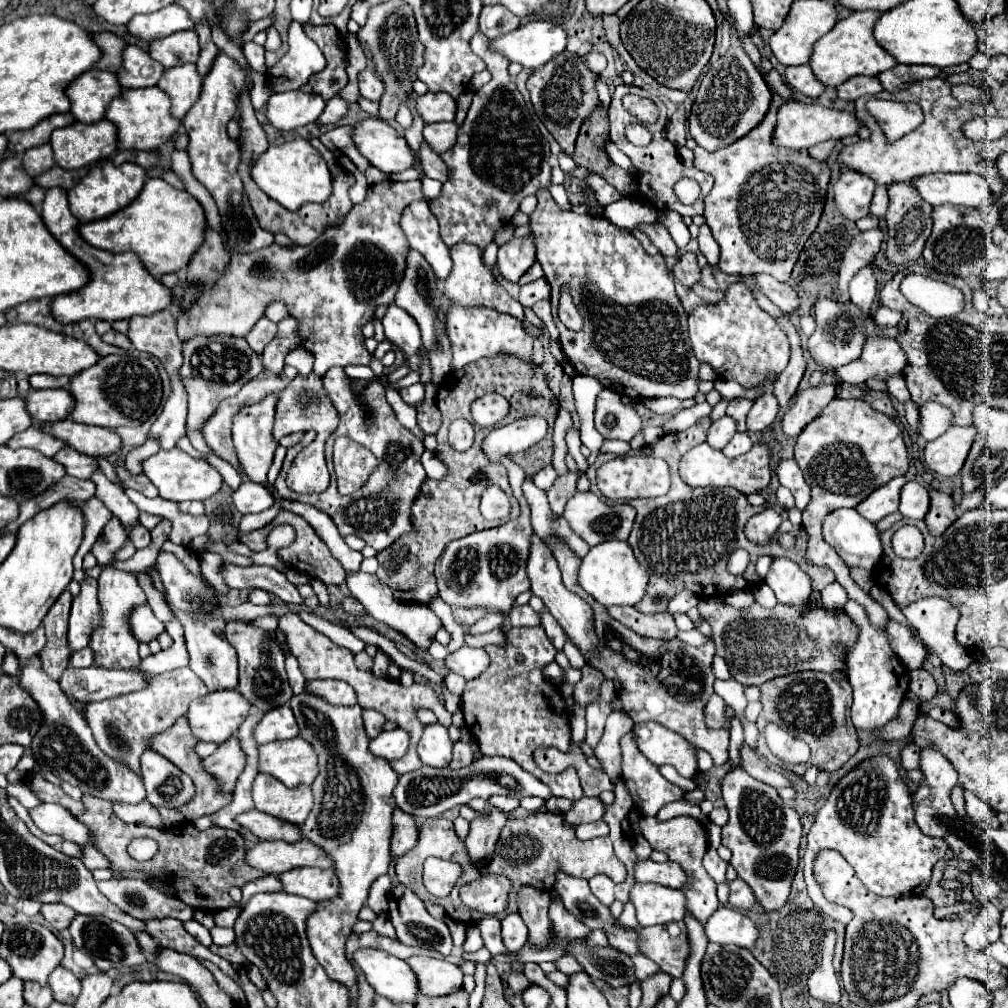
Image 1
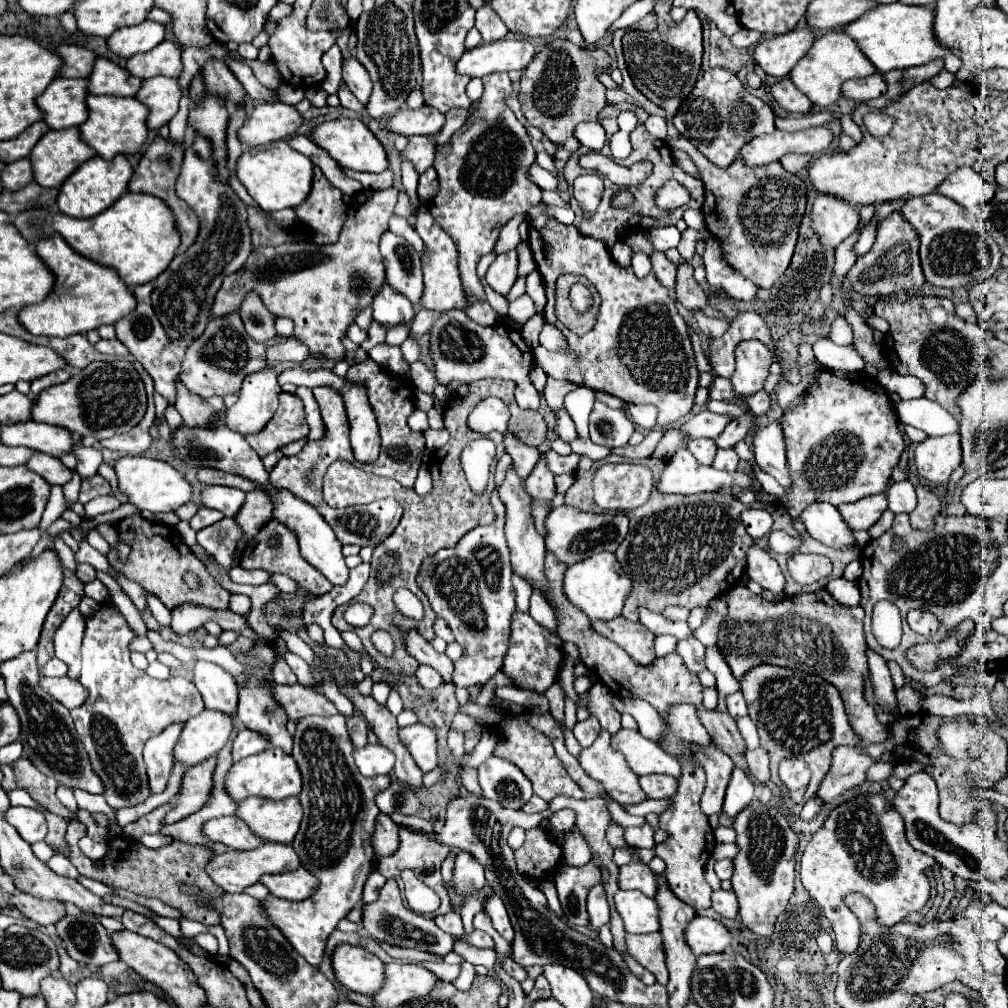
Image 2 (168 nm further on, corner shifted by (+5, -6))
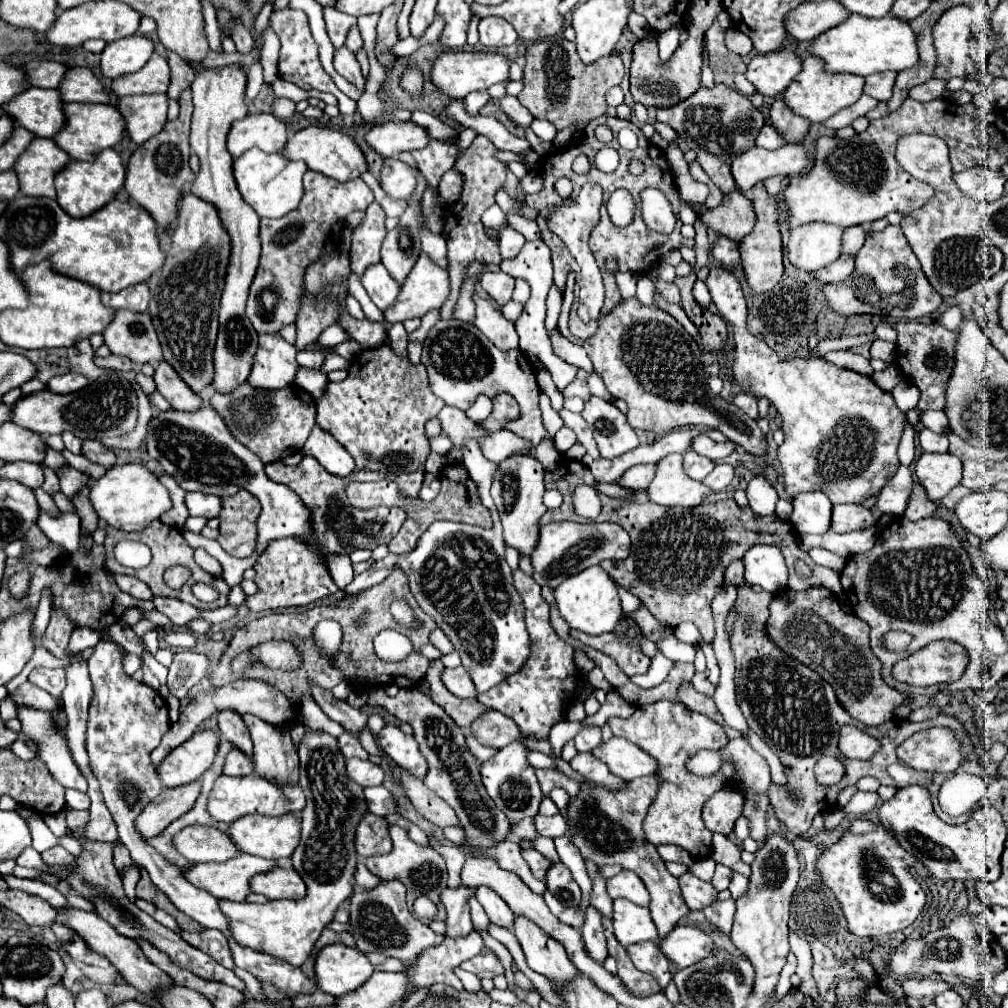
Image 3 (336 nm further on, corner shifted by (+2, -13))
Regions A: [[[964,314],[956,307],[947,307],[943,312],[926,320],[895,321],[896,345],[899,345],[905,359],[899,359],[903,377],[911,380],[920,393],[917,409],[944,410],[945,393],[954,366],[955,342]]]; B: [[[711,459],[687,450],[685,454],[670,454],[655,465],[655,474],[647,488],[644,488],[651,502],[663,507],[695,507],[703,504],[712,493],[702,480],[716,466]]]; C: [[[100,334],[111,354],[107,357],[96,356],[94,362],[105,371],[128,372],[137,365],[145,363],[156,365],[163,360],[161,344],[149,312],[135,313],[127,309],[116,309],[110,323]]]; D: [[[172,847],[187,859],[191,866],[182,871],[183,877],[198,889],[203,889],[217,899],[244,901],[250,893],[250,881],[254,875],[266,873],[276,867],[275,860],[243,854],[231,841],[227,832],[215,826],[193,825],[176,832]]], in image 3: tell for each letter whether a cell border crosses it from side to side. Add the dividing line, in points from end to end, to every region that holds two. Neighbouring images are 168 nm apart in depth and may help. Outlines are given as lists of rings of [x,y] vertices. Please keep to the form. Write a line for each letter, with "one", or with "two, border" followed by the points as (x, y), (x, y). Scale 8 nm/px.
A: two, border (934, 317), (939, 324), (957, 332)
B: two, border (683, 454), (682, 470), (689, 477), (701, 481)
C: two, border (111, 354), (125, 356), (135, 366)
D: two, border (240, 852), (222, 861), (191, 864)

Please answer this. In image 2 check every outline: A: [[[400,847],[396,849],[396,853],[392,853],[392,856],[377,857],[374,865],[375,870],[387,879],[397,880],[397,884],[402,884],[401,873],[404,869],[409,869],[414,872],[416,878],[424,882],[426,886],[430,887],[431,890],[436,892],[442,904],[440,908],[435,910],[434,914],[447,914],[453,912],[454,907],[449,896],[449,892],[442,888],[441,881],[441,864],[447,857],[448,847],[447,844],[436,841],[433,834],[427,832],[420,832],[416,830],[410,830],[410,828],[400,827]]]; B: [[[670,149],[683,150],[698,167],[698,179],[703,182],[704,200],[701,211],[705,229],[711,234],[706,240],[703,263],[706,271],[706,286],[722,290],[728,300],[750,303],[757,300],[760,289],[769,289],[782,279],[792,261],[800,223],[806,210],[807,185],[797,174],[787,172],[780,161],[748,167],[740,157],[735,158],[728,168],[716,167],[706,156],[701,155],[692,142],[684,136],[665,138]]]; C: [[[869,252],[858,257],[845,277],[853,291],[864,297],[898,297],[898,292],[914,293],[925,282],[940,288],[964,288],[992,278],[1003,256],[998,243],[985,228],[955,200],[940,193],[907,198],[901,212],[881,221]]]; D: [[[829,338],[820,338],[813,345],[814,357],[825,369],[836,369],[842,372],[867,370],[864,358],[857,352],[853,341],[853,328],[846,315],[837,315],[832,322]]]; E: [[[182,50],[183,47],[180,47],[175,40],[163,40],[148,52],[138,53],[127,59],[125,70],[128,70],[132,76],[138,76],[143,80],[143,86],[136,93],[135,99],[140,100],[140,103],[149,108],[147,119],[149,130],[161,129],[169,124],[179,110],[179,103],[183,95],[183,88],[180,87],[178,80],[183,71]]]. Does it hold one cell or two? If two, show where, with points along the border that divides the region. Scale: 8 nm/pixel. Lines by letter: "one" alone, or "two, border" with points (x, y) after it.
A: one
B: two, border (711, 237), (718, 243), (721, 257), (735, 271), (761, 288)
C: two, border (901, 212), (919, 236), (918, 259), (925, 281)
D: two, border (829, 338), (828, 340), (835, 344), (852, 342)
E: two, border (177, 78), (167, 75), (155, 75), (143, 80)

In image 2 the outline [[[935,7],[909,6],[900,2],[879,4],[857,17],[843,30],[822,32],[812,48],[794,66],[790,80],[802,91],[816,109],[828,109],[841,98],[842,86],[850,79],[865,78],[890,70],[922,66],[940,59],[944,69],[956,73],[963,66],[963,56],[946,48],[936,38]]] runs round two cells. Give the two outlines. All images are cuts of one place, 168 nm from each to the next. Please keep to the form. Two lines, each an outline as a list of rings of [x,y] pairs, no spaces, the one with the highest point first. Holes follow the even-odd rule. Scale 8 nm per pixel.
[[[896,1],[867,10],[850,24],[844,25],[843,31],[856,40],[861,53],[883,75],[890,70],[922,66],[936,59],[943,61],[944,69],[955,75],[963,66],[963,56],[959,51],[940,44],[935,34],[935,19],[935,7],[909,6]]]
[[[834,29],[818,35],[812,48],[794,66],[789,78],[796,88],[812,101],[816,109],[828,109],[841,98],[841,89],[845,82],[876,73],[879,71],[873,67],[867,56],[861,53],[856,40],[845,35],[845,31],[841,29]]]

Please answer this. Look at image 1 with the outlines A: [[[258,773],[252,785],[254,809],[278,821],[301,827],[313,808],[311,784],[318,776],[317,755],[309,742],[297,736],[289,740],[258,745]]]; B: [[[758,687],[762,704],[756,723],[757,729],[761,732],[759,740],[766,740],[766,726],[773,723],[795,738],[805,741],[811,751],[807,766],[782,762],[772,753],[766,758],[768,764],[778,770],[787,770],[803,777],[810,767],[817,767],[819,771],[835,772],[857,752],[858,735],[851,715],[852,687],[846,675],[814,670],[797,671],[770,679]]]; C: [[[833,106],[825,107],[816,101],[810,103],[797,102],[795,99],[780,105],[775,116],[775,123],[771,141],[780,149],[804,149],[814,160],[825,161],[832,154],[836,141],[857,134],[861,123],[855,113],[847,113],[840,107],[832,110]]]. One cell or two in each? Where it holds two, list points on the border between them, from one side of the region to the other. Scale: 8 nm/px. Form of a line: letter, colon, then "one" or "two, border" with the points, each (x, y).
A: two, border (258, 773), (267, 773), (289, 788), (299, 784), (310, 786)
B: one
C: two, border (835, 141), (833, 139), (825, 140), (805, 150)

